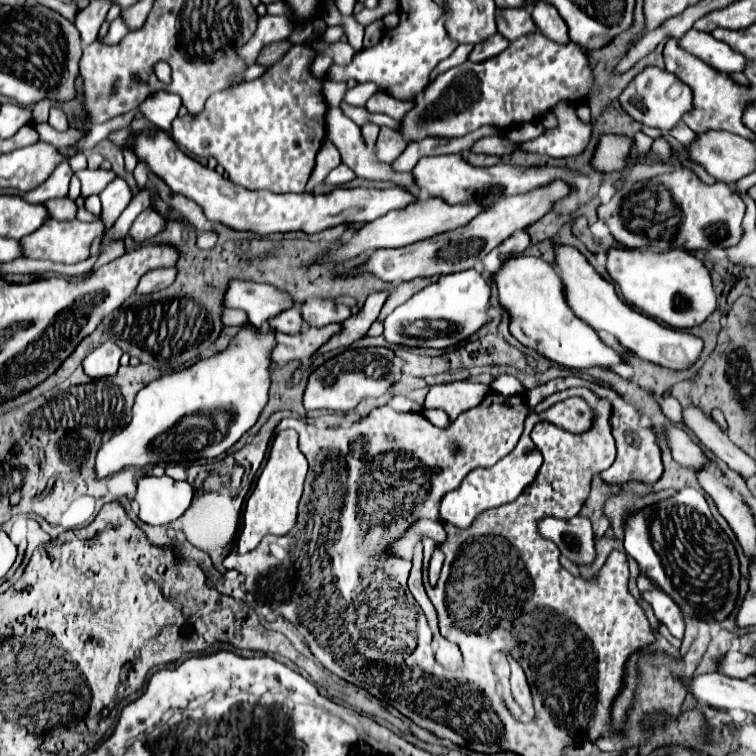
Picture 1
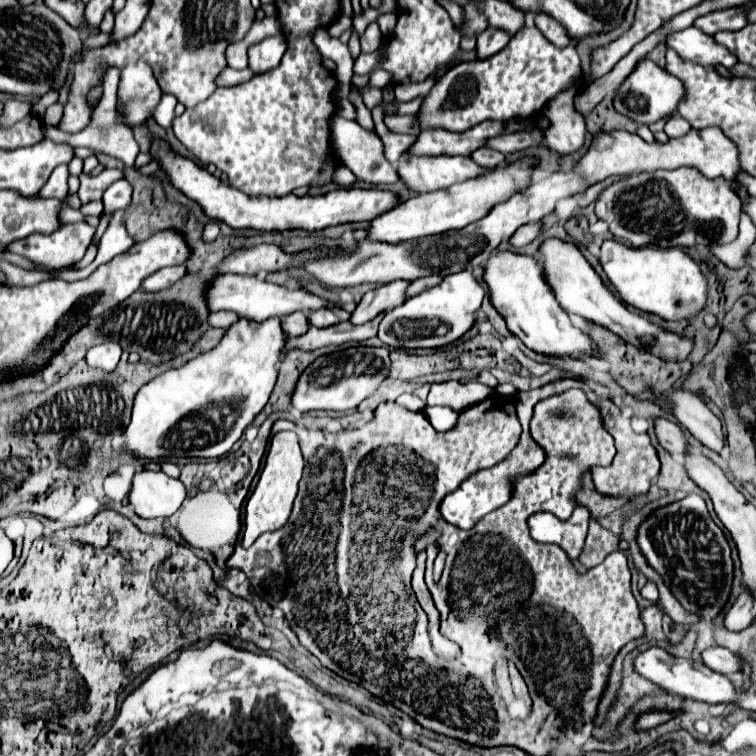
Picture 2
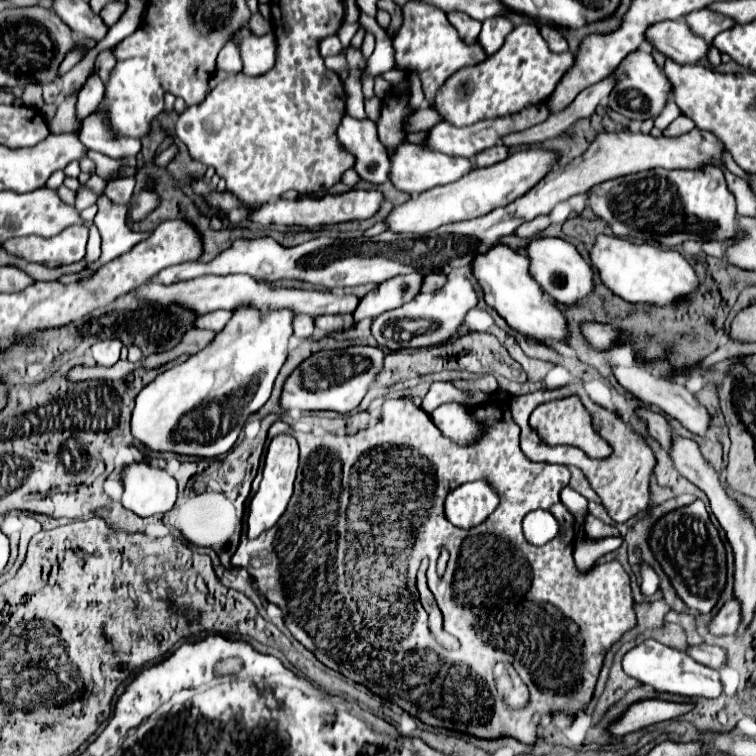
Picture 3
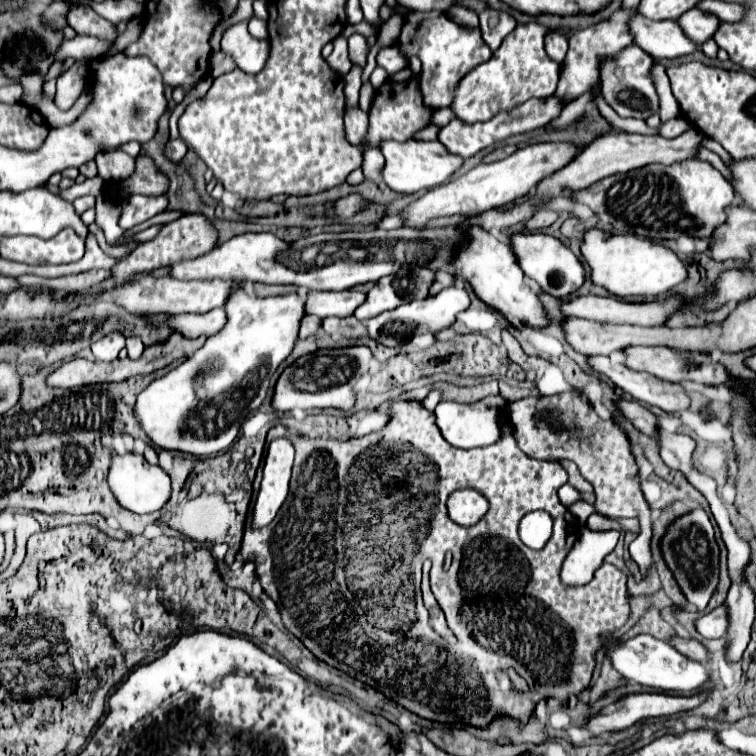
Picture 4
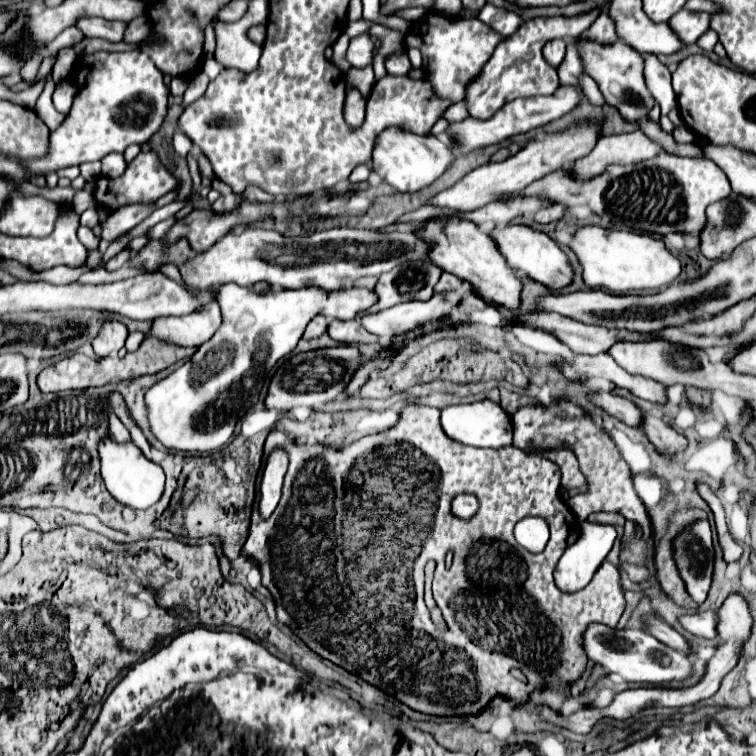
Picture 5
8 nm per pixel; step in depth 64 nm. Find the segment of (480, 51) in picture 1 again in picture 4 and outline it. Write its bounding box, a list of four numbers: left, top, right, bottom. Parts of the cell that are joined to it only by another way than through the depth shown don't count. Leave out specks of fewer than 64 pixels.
[478,8,516,50]

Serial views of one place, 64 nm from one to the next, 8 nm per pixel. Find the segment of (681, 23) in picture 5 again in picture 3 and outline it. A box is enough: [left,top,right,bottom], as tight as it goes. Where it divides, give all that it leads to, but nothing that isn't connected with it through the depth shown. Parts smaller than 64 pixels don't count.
[684,8,736,42]

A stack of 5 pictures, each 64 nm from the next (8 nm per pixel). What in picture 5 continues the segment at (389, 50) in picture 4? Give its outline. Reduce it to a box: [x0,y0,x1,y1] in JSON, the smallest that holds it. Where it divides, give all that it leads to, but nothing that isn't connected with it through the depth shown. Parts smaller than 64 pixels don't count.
[386,50,412,76]

